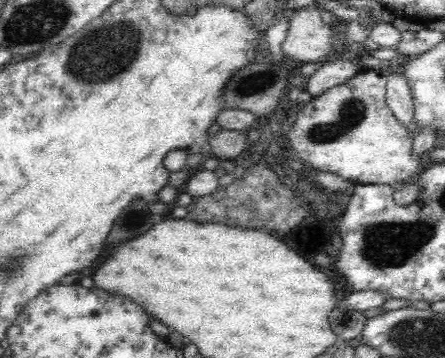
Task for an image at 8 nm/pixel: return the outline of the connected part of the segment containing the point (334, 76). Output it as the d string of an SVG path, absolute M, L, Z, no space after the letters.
M328 59L323 61L324 65L314 71L314 75L302 80L305 90L313 97L322 95L331 87L349 80L352 75L361 72L364 68L356 61L348 59L338 60Z

